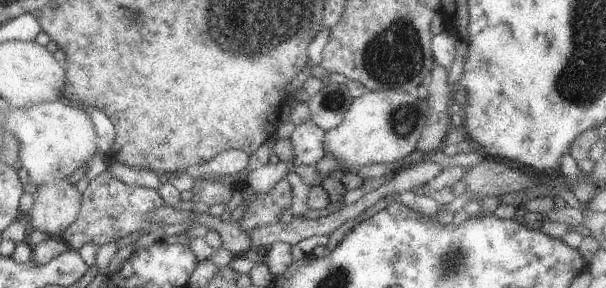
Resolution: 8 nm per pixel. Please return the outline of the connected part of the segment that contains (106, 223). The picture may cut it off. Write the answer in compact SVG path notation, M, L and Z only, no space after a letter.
M103 171L92 179L84 193L81 194L81 209L76 220L64 230L62 239L68 243L69 248L79 250L86 243L96 243L99 247L118 238L124 238L133 232L149 232L152 221L148 214L165 204L156 189L130 186L115 179Z

